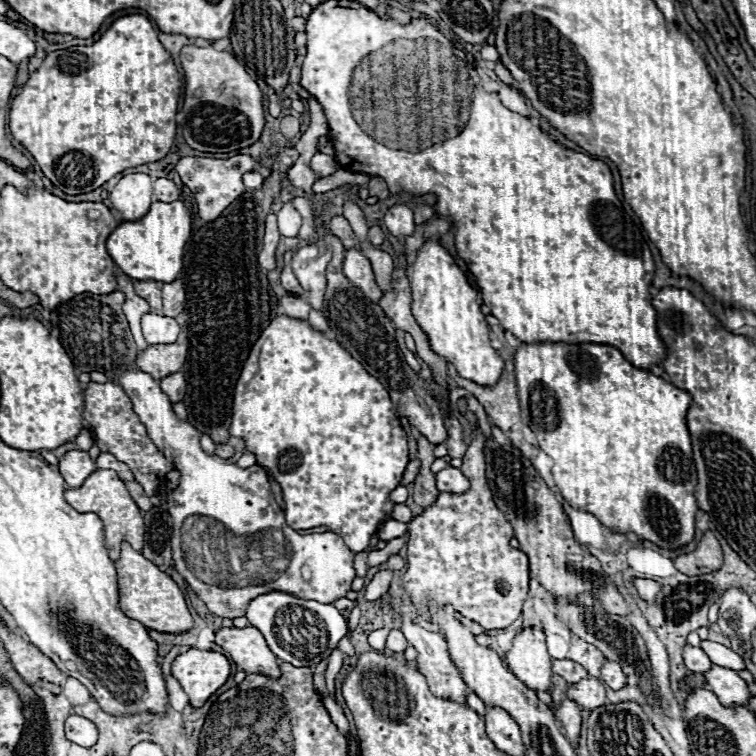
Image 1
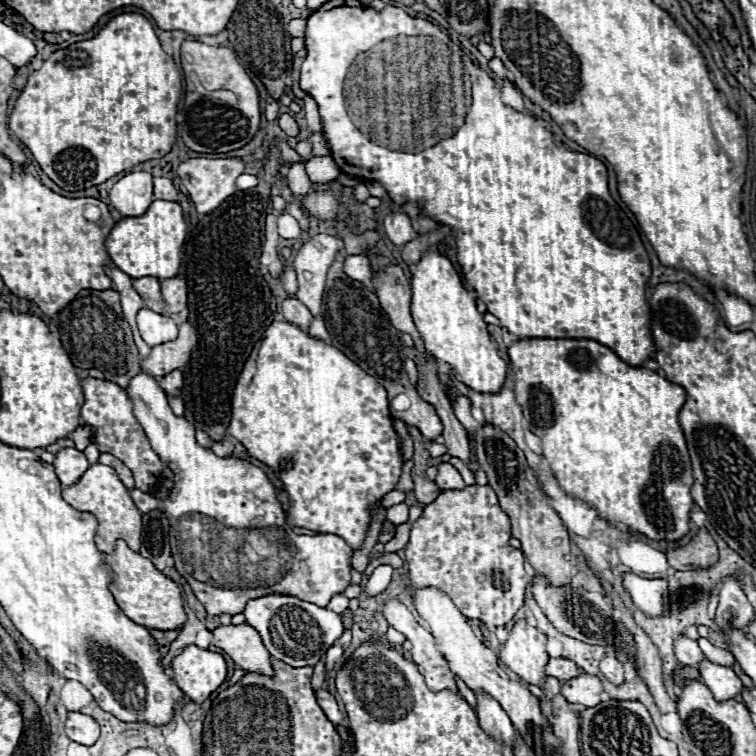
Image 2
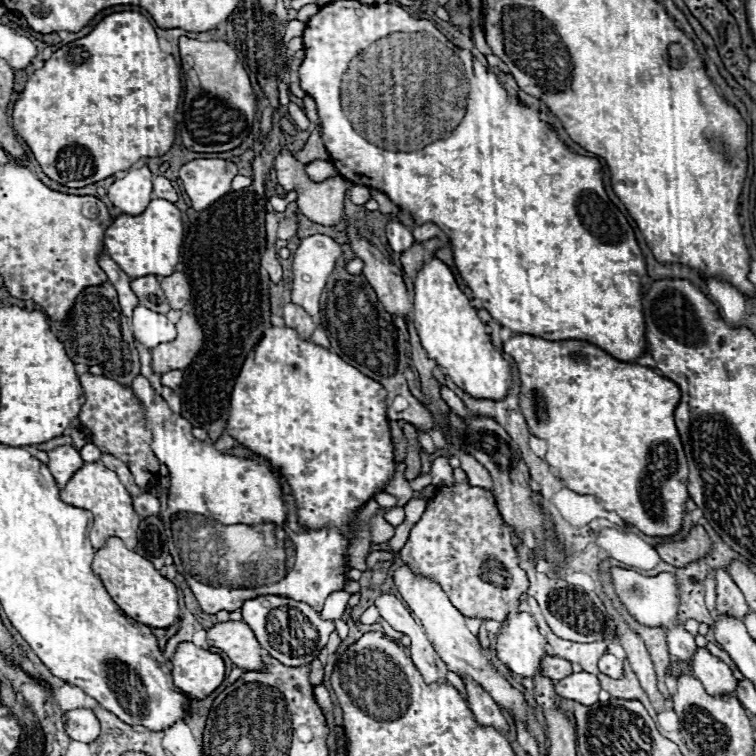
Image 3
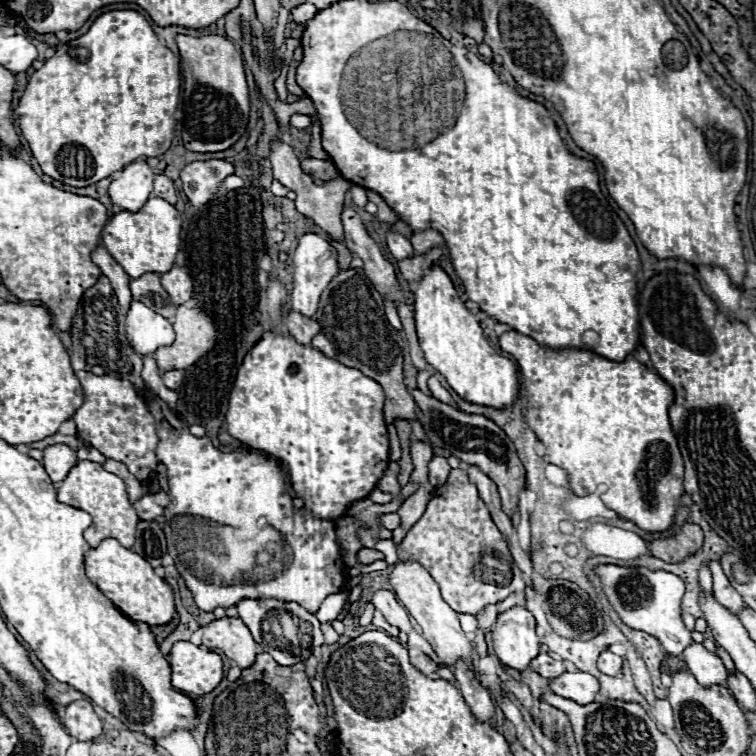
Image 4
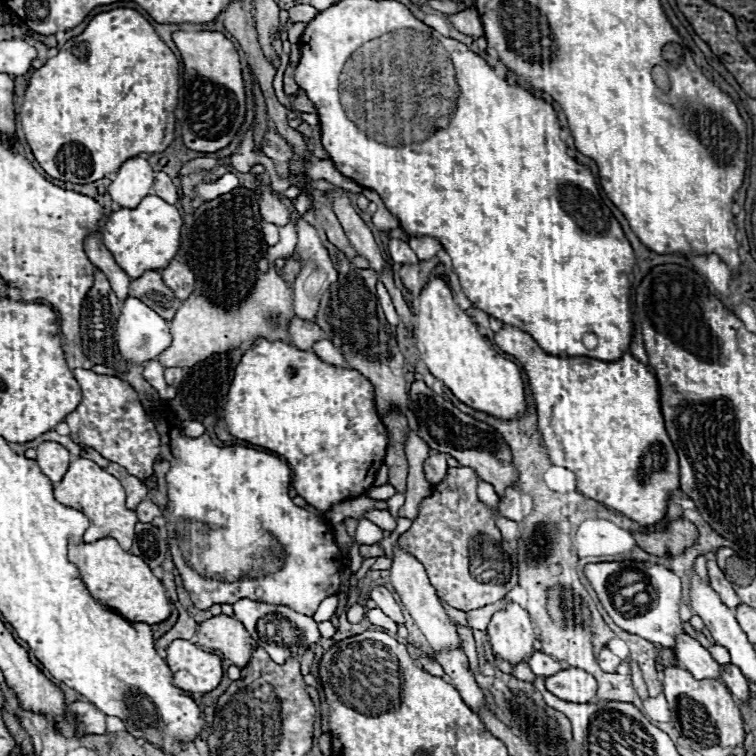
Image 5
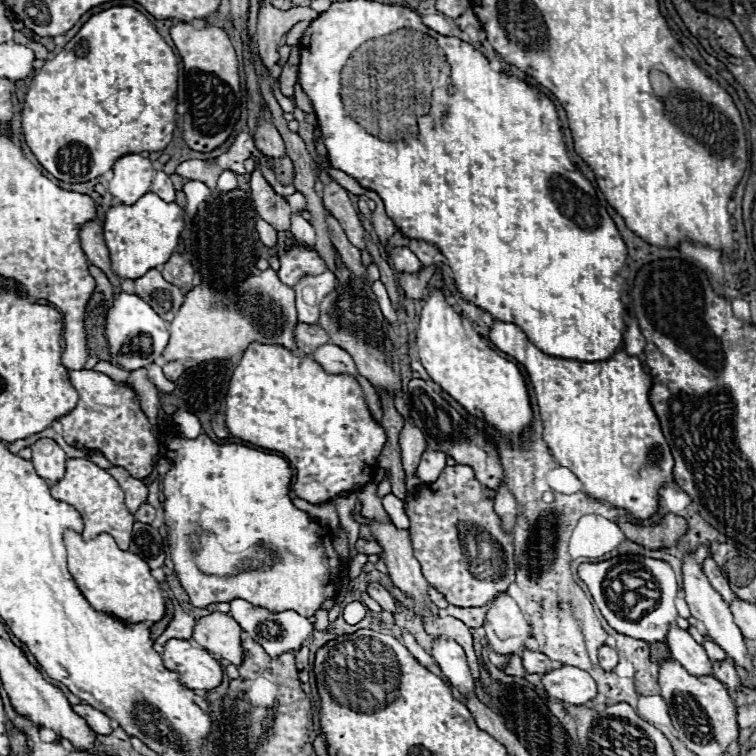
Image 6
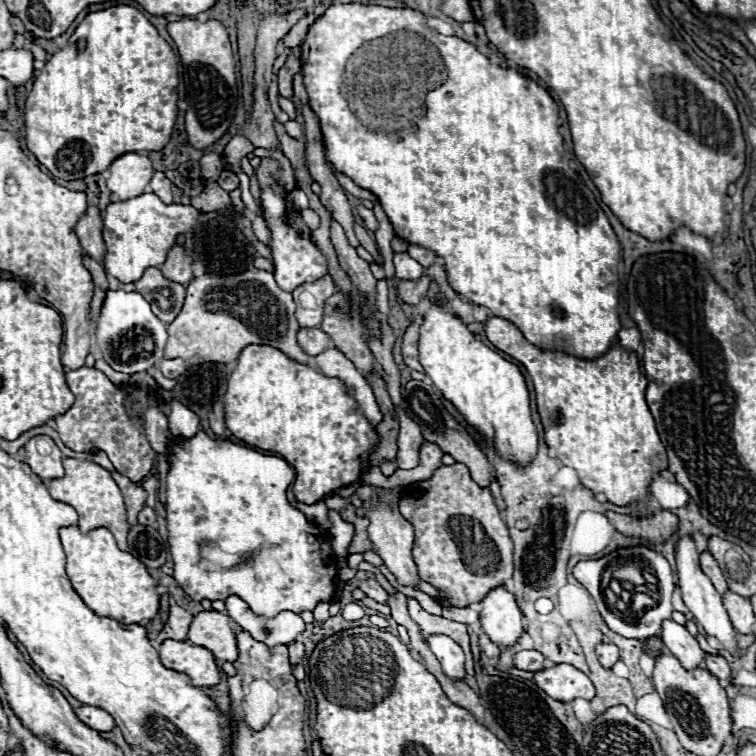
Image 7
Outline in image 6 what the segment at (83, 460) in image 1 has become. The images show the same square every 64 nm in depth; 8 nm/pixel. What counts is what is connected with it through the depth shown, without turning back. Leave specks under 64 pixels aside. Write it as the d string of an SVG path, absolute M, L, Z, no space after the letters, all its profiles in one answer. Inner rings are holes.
M42 438L30 448L36 472L50 482L58 482L66 472L66 460L68 460L66 452L50 438Z

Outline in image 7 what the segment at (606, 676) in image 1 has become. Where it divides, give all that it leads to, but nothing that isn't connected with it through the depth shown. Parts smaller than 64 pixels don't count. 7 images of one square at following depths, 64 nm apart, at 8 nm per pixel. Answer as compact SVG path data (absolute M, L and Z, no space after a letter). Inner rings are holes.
M598 644L596 654L604 668L612 668L618 662L618 648L614 644Z

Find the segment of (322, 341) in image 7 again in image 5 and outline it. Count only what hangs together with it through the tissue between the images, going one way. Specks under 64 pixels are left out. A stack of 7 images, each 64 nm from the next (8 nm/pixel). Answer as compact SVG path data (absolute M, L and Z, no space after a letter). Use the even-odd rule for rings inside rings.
M294 316L294 320L290 320L290 338L292 338L292 344L298 346L300 350L310 350L316 340L322 340L326 336L316 322Z

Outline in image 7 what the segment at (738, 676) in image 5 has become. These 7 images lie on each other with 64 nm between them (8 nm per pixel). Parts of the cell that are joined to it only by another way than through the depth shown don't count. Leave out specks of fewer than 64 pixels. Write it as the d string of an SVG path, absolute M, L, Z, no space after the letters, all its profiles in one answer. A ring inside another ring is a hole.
M706 654L706 668L720 680L724 682L732 682L732 670L730 670L730 664L722 658L722 656L712 656L712 654Z

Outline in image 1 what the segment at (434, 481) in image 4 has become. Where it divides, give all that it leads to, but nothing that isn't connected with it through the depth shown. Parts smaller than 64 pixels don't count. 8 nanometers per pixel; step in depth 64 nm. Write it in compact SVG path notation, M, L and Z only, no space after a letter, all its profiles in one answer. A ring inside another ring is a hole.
M448 466L436 474L436 486L440 492L468 492L470 482L458 468Z

